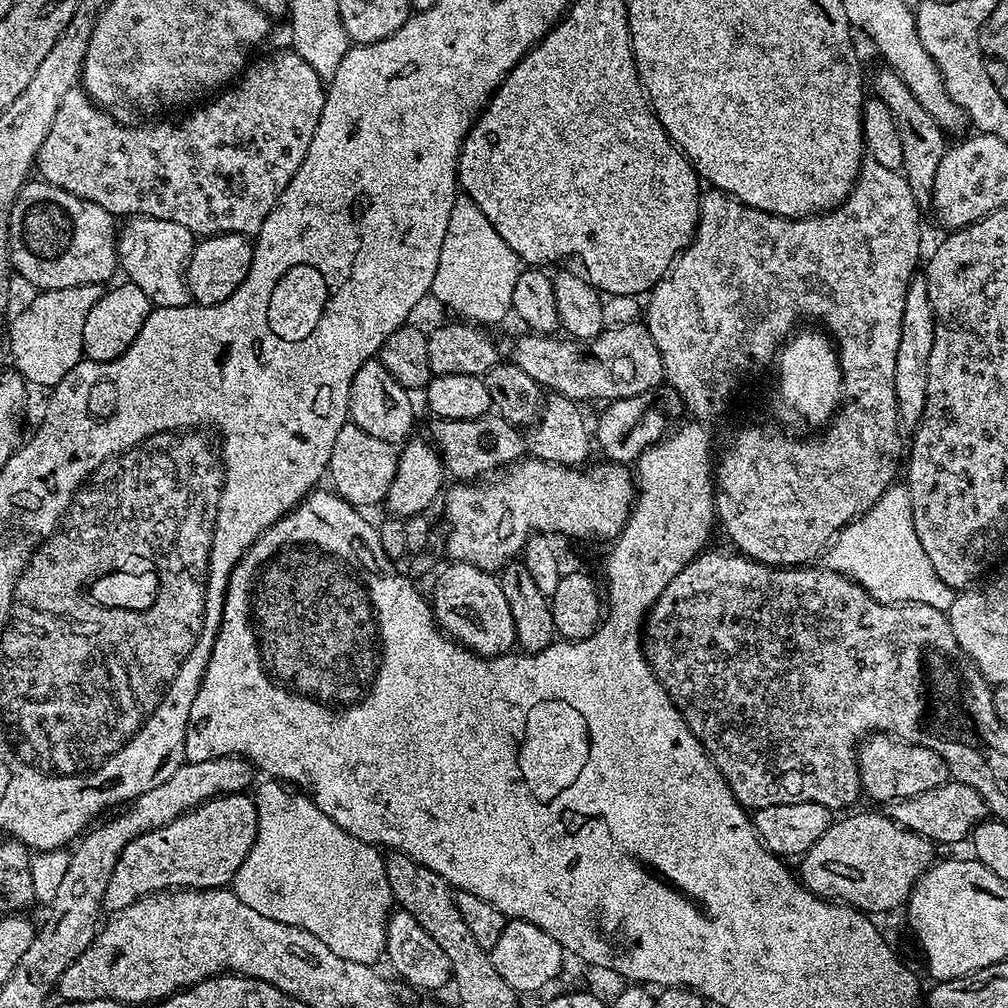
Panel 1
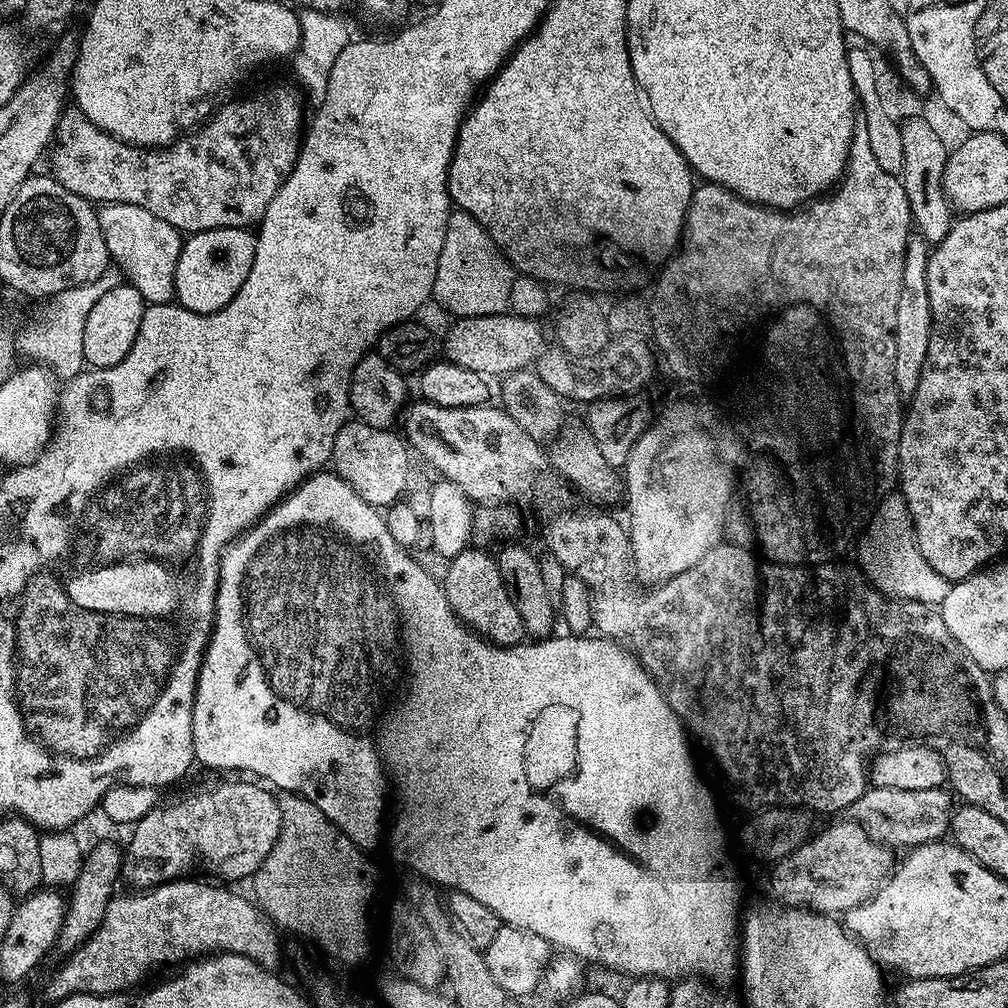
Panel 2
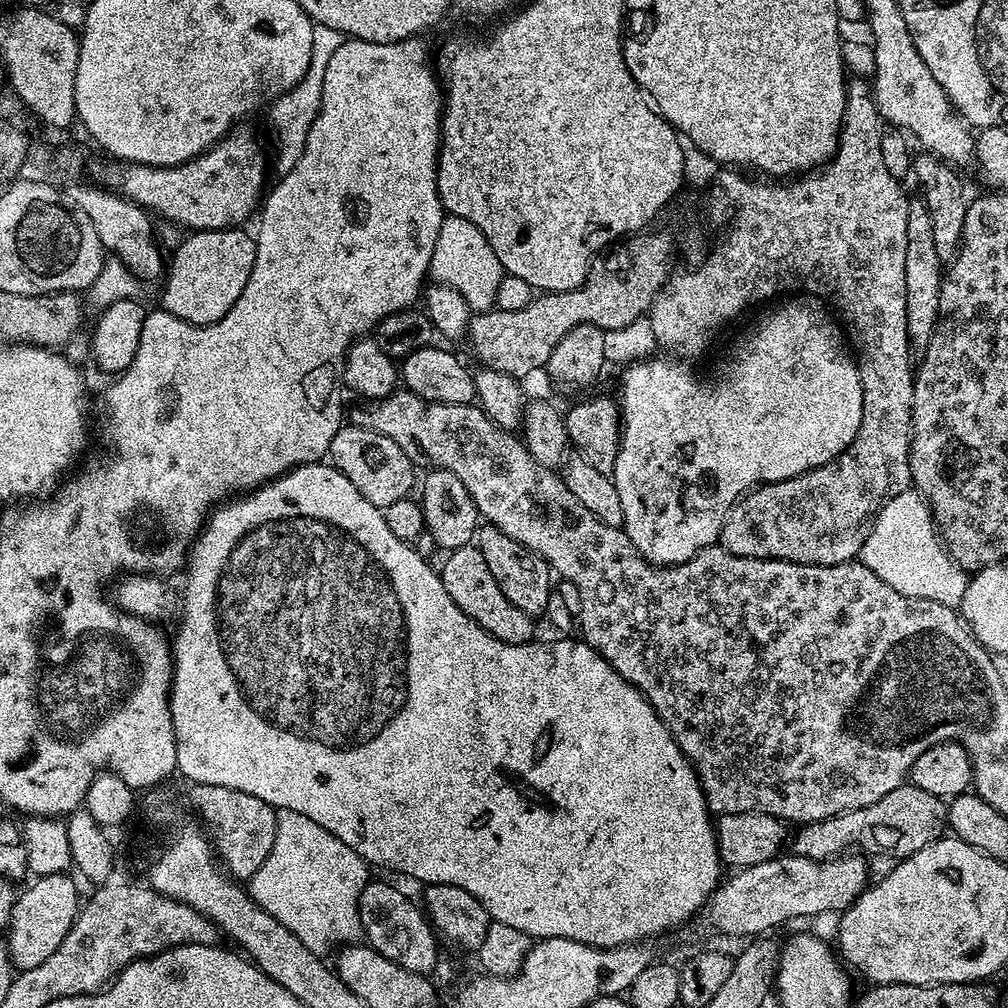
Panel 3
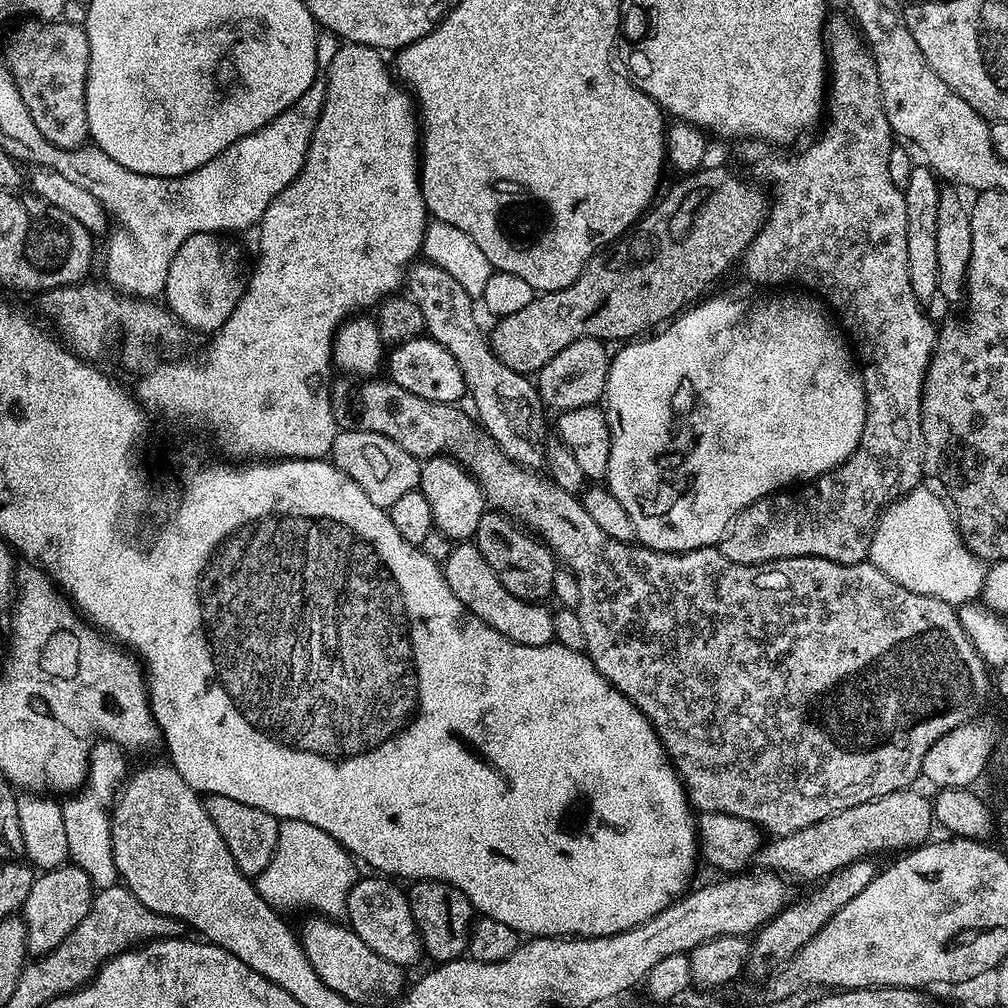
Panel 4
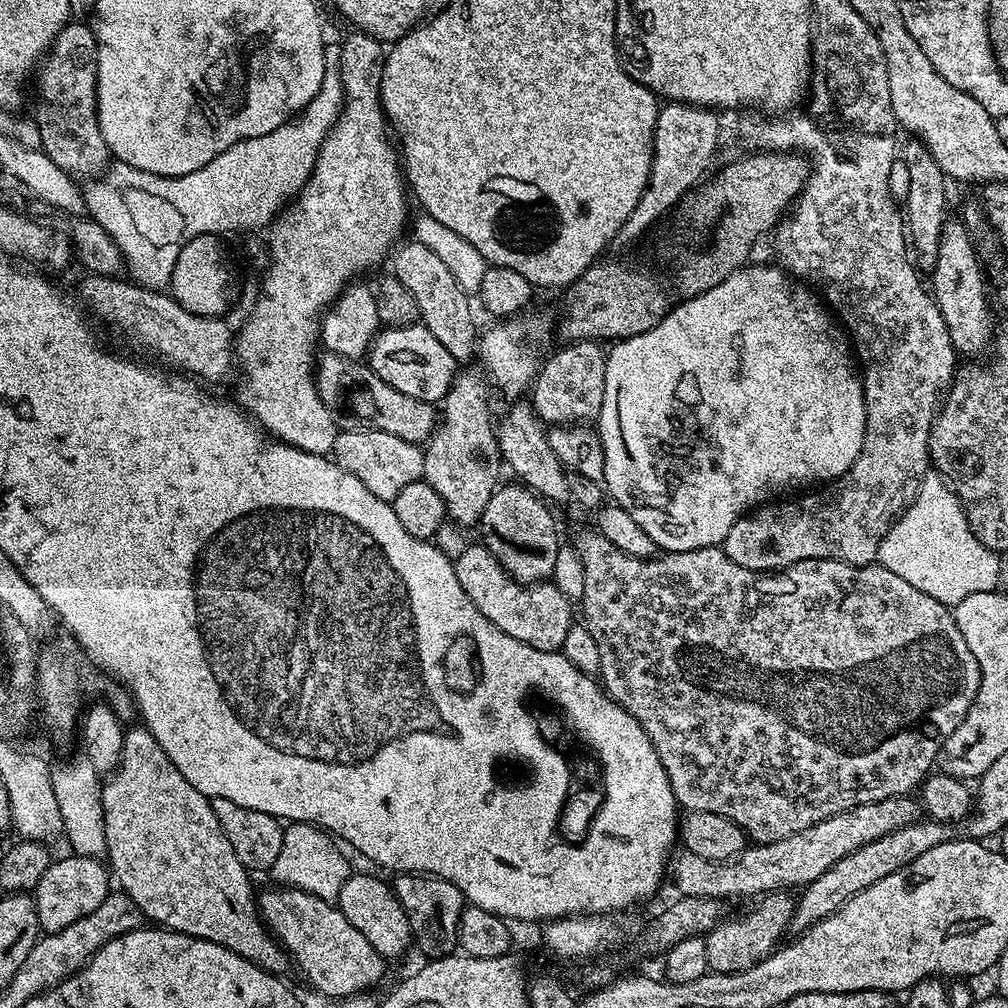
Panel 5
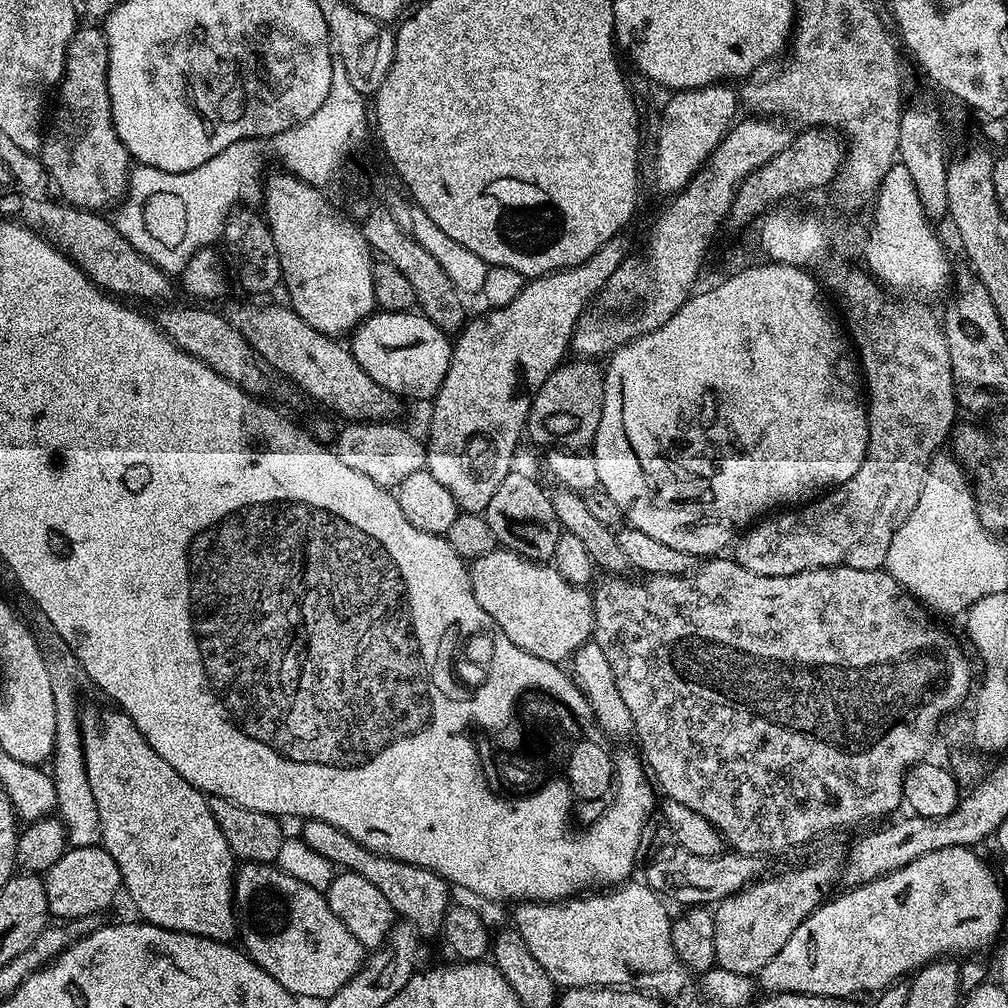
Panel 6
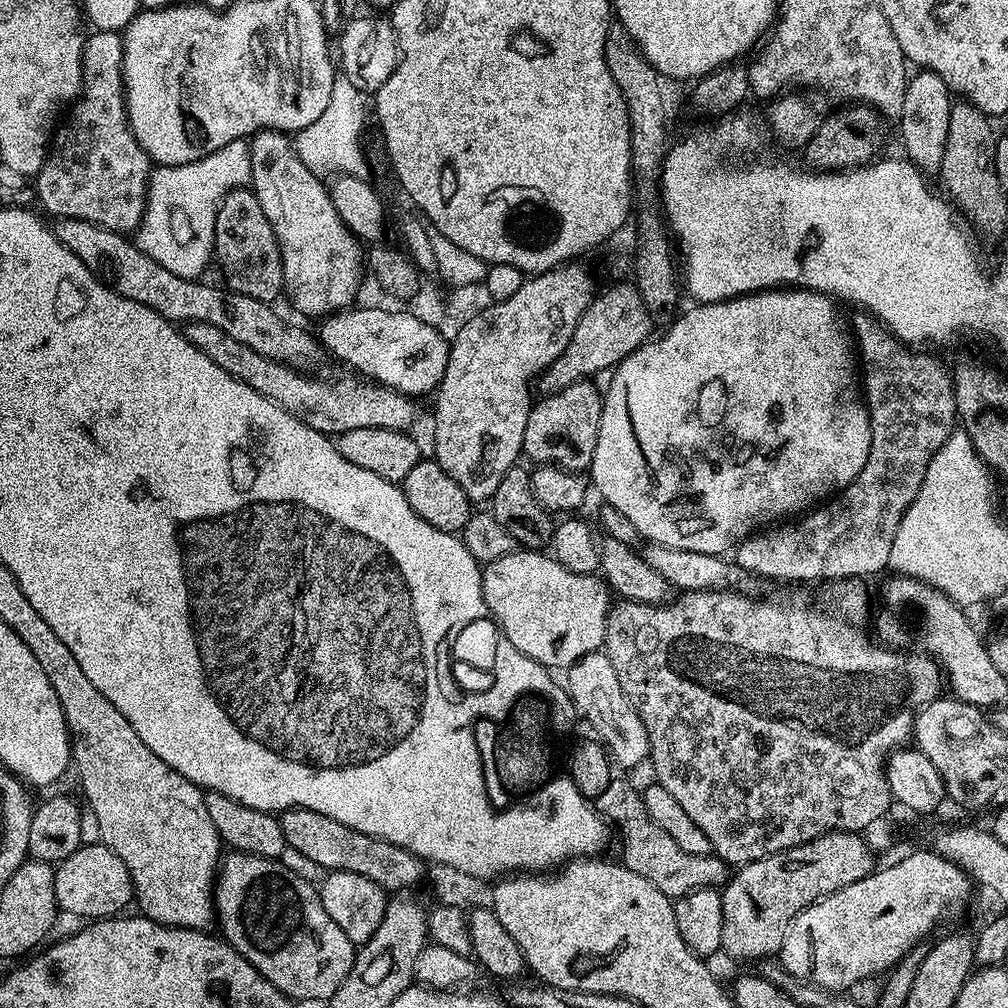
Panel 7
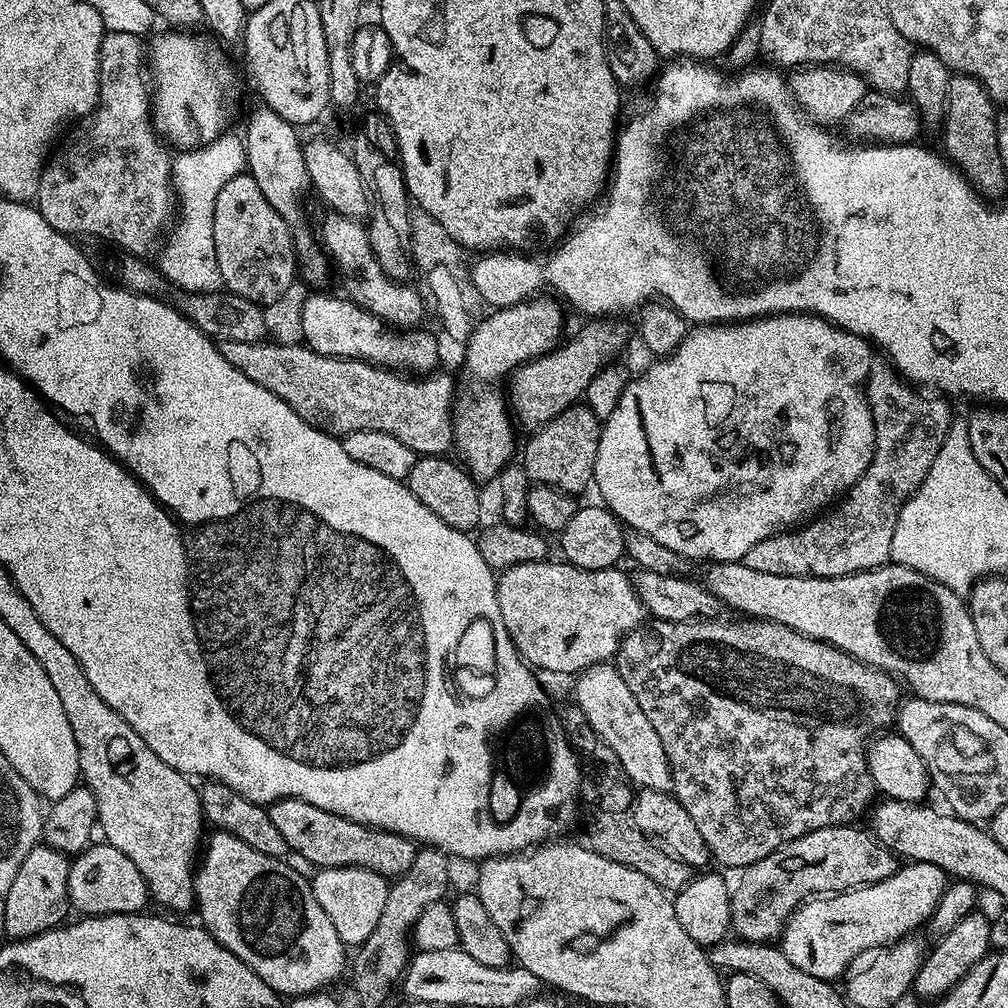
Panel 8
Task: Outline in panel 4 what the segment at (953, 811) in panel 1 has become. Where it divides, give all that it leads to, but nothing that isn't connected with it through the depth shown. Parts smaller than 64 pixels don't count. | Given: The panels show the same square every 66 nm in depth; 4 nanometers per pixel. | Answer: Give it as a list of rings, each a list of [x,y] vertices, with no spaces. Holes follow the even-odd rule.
[[[915,787],[898,789],[897,792],[886,794],[877,800],[864,802],[862,805],[850,806],[838,814],[830,814],[830,818],[822,818],[802,830],[794,830],[794,834],[777,836],[769,839],[756,853],[755,863],[761,869],[783,874],[785,877],[801,876],[804,880],[817,880],[832,876],[842,870],[847,864],[859,860],[869,859],[872,852],[896,852],[911,850],[927,841],[934,829],[932,814],[932,800],[924,797],[922,793],[915,792]]]

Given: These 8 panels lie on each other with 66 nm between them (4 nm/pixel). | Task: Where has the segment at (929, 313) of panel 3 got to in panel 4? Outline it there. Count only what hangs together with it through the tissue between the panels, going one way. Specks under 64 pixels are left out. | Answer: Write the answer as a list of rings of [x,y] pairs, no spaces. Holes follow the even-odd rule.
[[[927,166],[913,167],[908,185],[902,190],[906,202],[906,266],[910,266],[910,286],[922,302],[937,299],[938,286],[938,198],[942,184]]]

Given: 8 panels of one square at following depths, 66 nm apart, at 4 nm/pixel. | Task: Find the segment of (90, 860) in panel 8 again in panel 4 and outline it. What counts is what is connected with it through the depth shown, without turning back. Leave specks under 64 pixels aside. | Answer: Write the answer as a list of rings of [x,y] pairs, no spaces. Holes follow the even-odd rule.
[[[61,866],[41,871],[30,886],[30,894],[22,909],[22,919],[28,926],[28,951],[32,954],[53,952],[78,922],[86,918],[92,905],[94,885],[86,870],[75,866]]]

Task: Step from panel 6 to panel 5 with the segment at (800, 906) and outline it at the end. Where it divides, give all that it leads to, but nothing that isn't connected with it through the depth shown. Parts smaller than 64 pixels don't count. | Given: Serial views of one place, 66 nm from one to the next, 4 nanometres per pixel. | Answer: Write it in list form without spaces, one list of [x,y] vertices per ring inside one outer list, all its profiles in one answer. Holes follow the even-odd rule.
[[[784,890],[761,895],[749,912],[744,912],[733,920],[721,919],[715,928],[710,929],[704,936],[709,969],[721,972],[723,976],[732,976],[736,972],[750,970],[750,966],[762,962],[776,951],[778,945],[785,939],[784,931],[786,933],[789,931],[792,915],[796,909],[796,900],[788,896],[791,895]]]

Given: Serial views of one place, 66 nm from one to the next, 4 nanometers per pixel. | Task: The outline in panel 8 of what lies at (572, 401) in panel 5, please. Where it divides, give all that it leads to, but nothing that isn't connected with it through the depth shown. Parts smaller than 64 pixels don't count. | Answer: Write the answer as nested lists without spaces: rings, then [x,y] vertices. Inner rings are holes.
[[[580,407],[565,409],[541,428],[535,429],[525,444],[523,441],[522,463],[532,484],[545,484],[557,488],[559,492],[580,494],[587,484],[589,487],[593,483],[602,420],[590,409]]]

